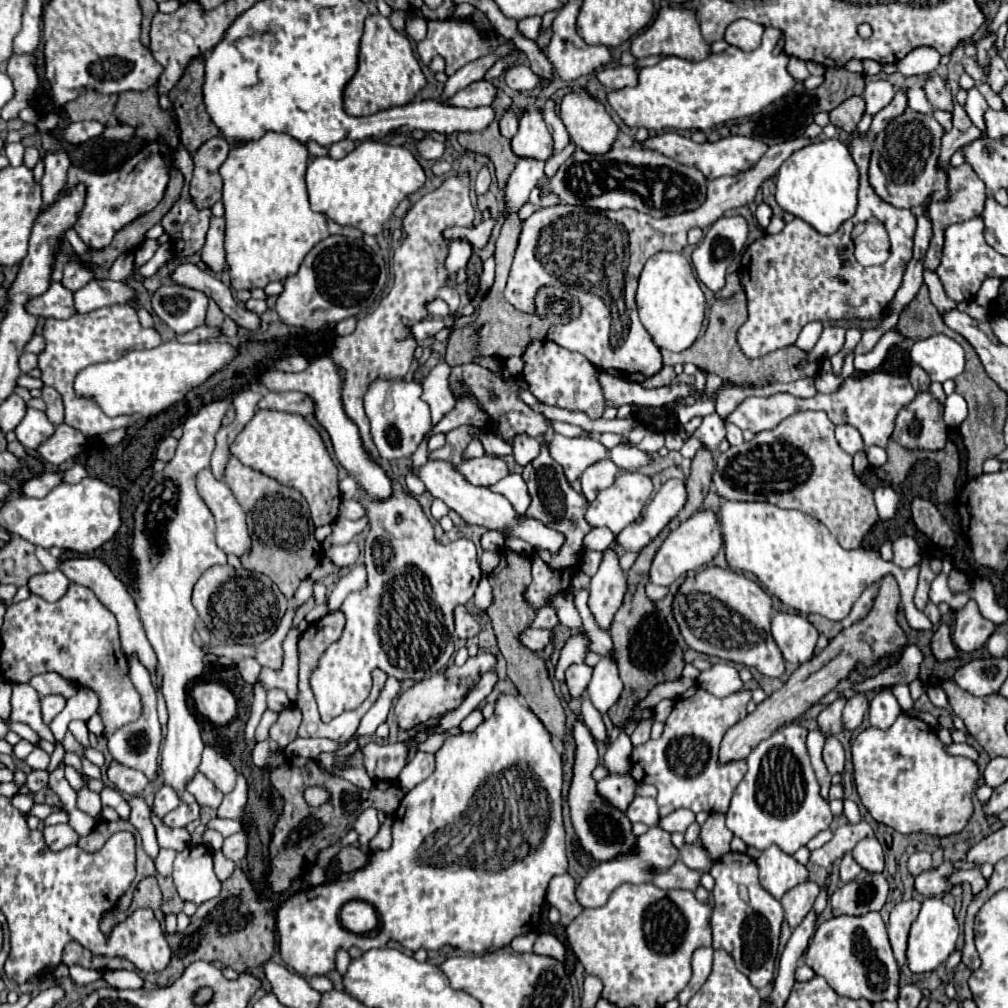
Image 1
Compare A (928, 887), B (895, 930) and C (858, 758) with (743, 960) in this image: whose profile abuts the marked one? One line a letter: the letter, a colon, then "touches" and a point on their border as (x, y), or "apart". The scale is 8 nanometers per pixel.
A: apart
B: apart
C: apart

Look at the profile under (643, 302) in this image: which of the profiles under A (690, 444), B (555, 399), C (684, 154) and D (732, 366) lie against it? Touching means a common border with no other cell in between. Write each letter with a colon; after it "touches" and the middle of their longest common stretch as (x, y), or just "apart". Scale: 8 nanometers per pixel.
A: apart
B: apart
C: apart
D: touches (685, 349)

